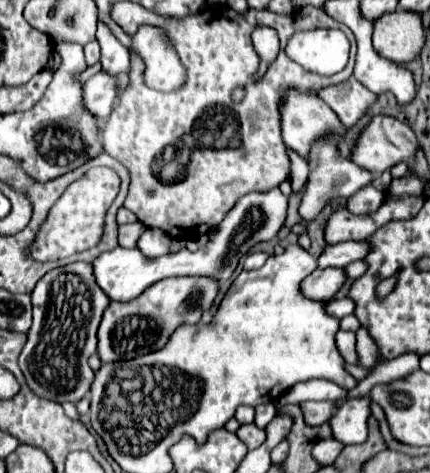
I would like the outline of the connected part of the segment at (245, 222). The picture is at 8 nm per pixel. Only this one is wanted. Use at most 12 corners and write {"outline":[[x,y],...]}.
{"outline":[[280,188],[242,196],[198,252],[146,258],[114,248],[94,260],[110,300],[168,276],[228,280],[258,242],[278,236]]}

